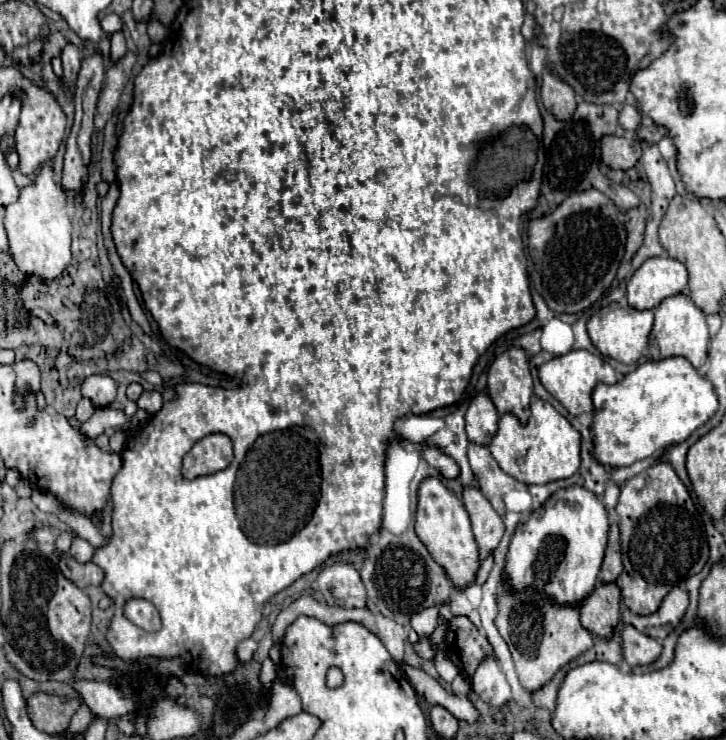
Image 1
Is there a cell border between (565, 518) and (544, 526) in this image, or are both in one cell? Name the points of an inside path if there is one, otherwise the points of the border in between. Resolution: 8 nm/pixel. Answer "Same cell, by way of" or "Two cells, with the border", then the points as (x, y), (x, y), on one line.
Same cell, by way of (554, 522)

